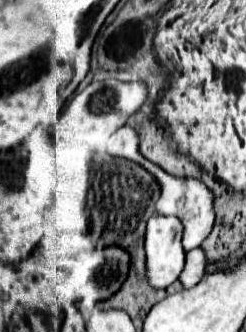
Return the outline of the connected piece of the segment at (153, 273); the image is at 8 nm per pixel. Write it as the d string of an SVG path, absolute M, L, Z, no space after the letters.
M156 215L146 229L148 281L152 287L168 287L178 281L186 251L182 247L182 223L178 217Z

